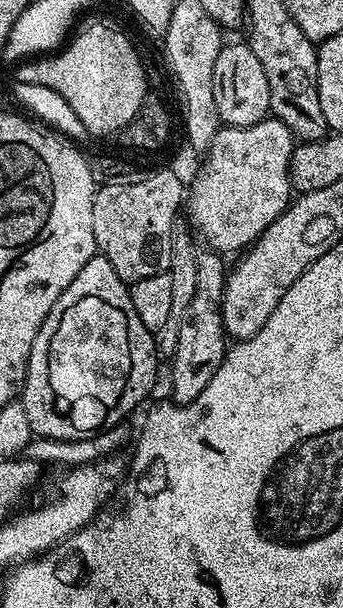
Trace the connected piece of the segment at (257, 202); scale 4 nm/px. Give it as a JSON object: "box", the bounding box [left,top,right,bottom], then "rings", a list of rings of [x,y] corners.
{"box":[188,115,295,253],"rings":[[[273,115],[252,127],[219,128],[201,158],[202,170],[188,185],[189,224],[215,253],[245,250],[286,210],[292,200],[290,160],[295,144],[288,127]]]}

